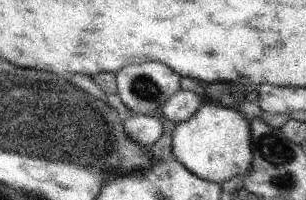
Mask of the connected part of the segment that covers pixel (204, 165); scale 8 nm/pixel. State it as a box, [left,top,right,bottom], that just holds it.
[172,101,253,183]

